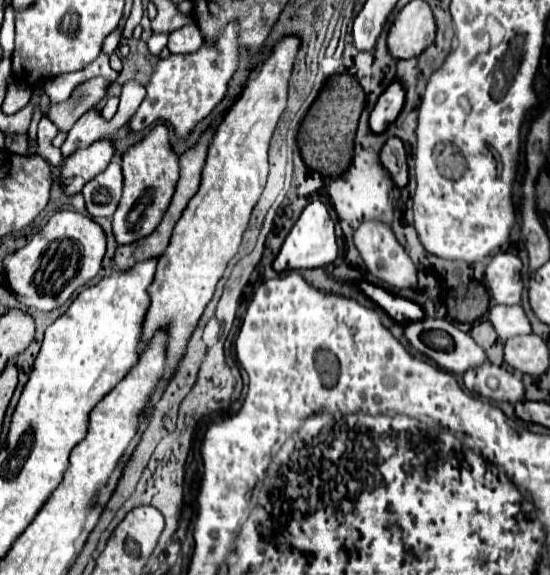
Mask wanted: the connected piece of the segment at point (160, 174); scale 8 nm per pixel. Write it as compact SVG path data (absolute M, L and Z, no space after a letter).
M154 125L142 141L128 147L128 151L122 155L122 173L124 193L112 219L112 231L118 245L150 235L170 205L178 181L178 155L172 149L166 125Z

